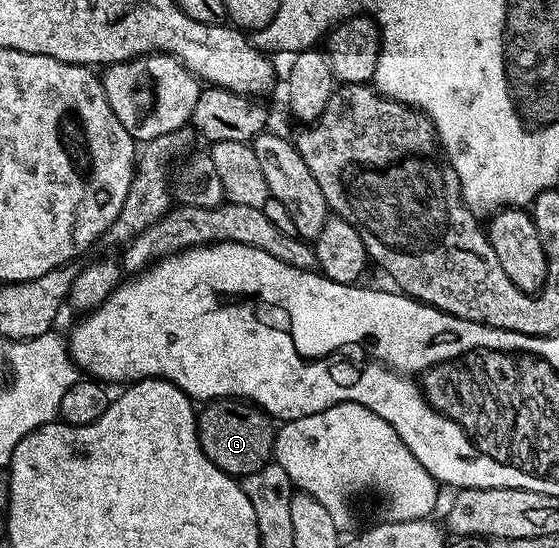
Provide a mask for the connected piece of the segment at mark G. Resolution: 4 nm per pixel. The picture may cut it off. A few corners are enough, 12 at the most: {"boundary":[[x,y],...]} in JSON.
{"boundary":[[250,401],[199,410],[198,443],[243,479],[276,452],[273,418]]}

